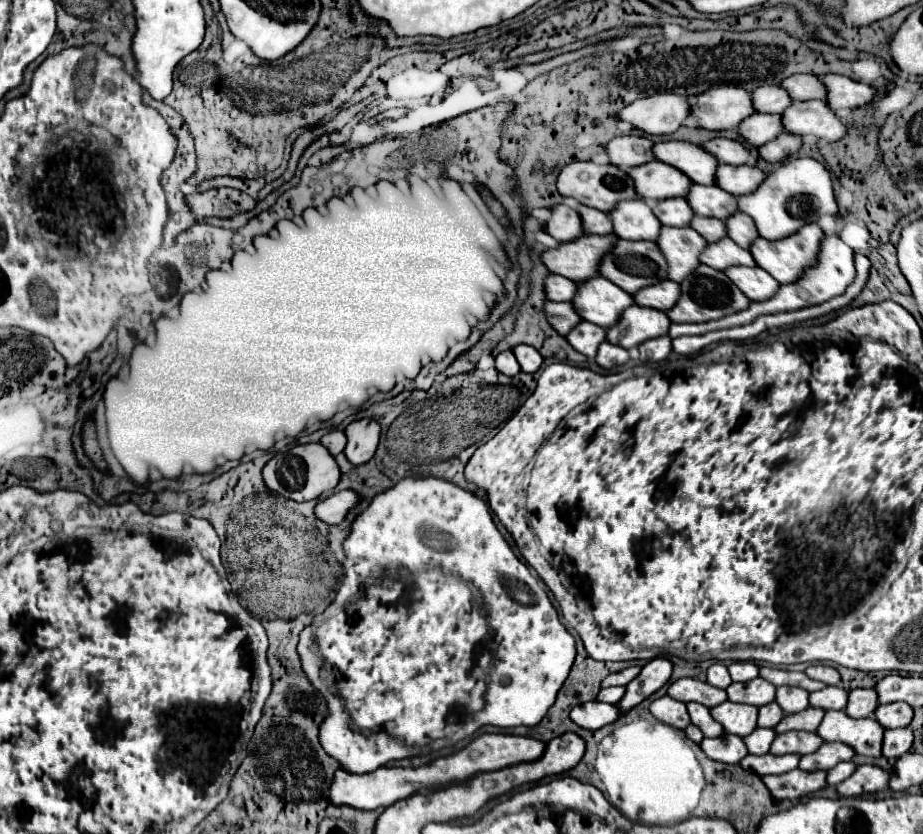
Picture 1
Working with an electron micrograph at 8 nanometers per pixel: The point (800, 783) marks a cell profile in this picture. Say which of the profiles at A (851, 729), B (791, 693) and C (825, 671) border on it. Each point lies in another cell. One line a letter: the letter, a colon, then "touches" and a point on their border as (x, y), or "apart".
A: apart
B: apart
C: apart

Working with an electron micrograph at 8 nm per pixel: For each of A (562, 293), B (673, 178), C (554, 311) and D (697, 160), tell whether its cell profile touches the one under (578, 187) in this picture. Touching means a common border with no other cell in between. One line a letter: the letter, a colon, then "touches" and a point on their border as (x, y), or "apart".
A: apart
B: touches (633, 183)
C: apart
D: apart

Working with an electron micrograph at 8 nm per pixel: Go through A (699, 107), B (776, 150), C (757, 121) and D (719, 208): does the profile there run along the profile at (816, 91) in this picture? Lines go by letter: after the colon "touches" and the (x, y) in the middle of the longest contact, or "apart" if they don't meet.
A: apart
B: apart
C: apart
D: apart

